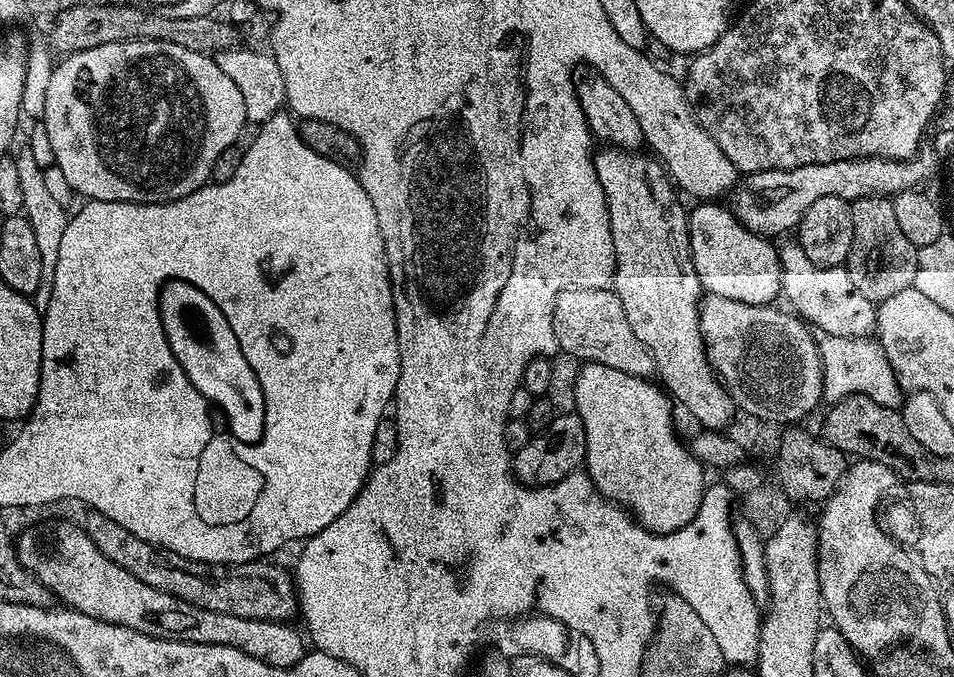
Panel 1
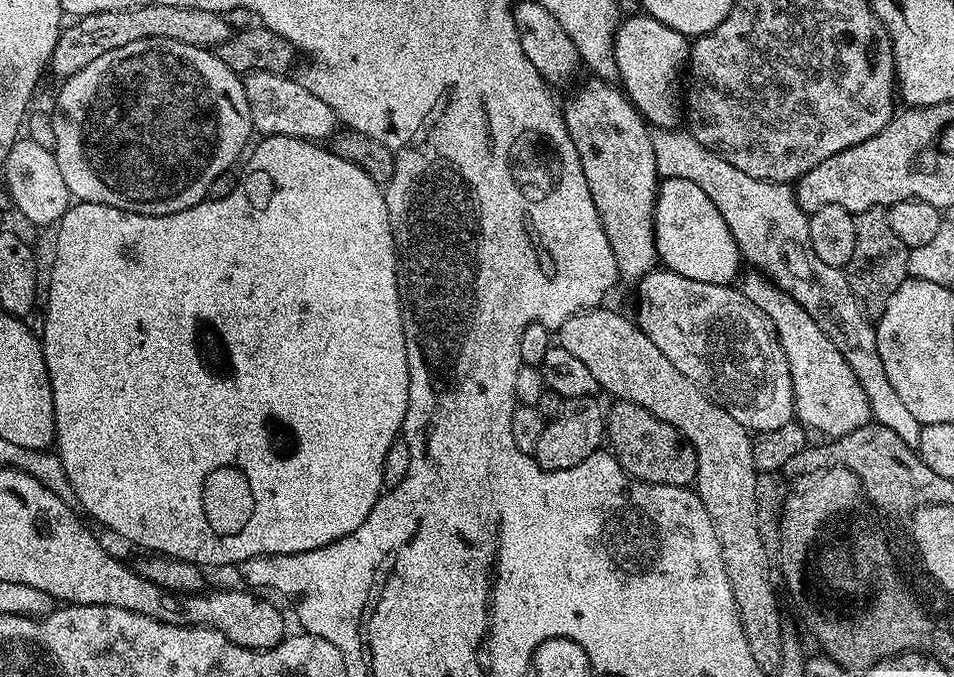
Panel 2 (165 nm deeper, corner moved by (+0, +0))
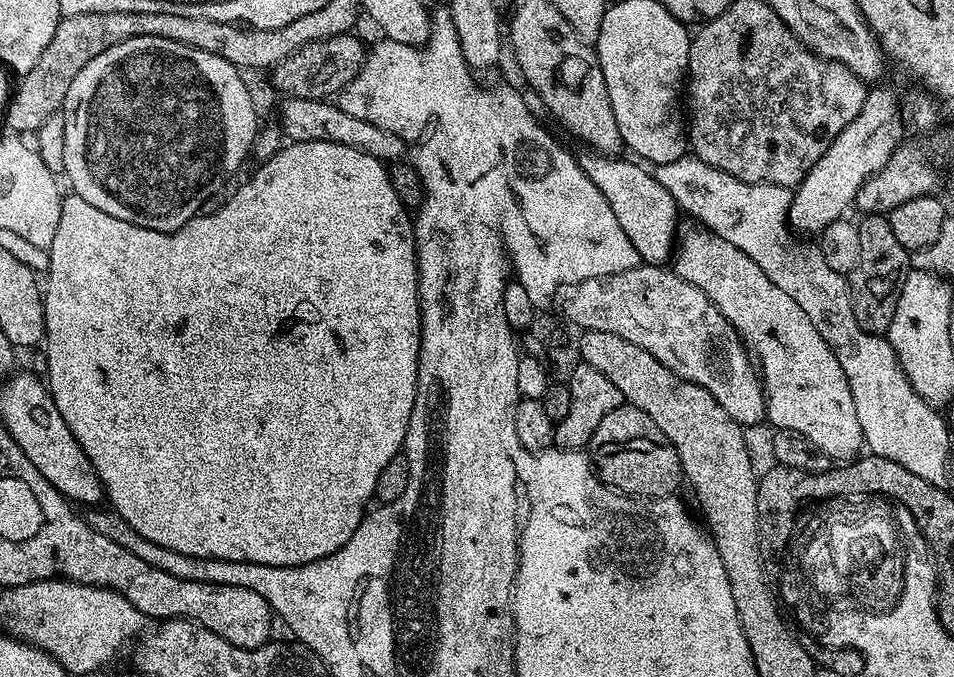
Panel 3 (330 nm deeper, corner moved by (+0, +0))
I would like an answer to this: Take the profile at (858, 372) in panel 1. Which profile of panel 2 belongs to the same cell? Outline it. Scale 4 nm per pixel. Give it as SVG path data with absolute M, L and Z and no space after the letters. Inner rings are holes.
M745 271L738 287L744 297L754 306L758 306L763 316L768 317L777 338L780 339L786 362L790 362L795 419L805 429L813 433L821 432L824 438L845 436L850 434L850 430L866 426L872 420L870 398L866 398L866 390L862 390L862 382L856 377L850 362L842 358L836 343L818 327L814 318L810 318L810 314L806 314L806 310L802 310L802 306L798 306L798 302L794 302L790 294L773 284L763 272Z

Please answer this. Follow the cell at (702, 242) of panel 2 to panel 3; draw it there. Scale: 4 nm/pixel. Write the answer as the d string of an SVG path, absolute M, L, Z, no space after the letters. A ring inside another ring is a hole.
M612 154L588 155L592 156L579 157L584 179L595 191L602 194L607 211L612 212L614 218L618 218L622 234L630 238L634 250L638 250L641 261L645 264L667 265L673 255L674 241L678 236L676 200L672 197L671 190L658 177L651 176L647 172L649 169L635 159L616 160L620 158Z

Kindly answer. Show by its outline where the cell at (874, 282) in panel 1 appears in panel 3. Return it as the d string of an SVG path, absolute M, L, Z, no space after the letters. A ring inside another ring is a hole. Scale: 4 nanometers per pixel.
M868 214L863 219L858 224L862 254L858 258L858 266L847 273L848 293L858 326L875 336L884 336L894 318L900 285L904 283L910 268L910 253L904 249L902 242L898 242L898 238L894 238L894 230L890 230L887 215Z

